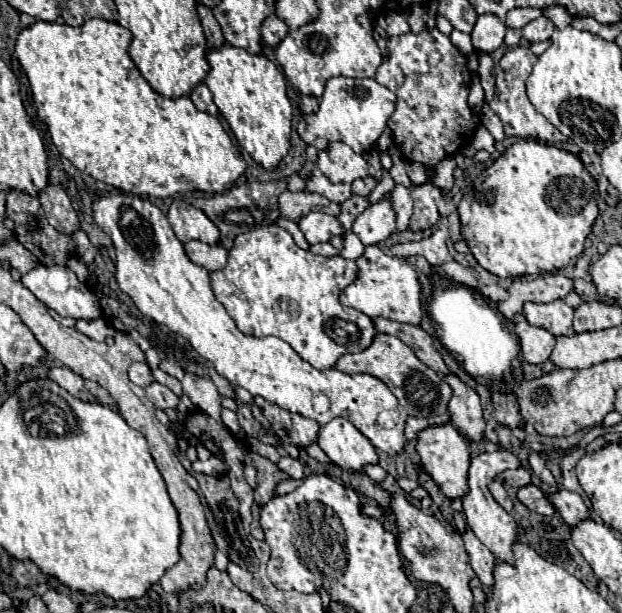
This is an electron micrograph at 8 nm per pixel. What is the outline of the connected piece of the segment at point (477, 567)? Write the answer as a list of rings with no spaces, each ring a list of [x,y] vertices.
[[[470,529],[462,535],[462,539],[464,539],[466,551],[470,555],[470,565],[472,565],[474,573],[476,573],[476,577],[482,581],[484,587],[492,587],[494,585],[492,569],[496,565],[494,555],[478,541],[478,537],[474,537],[474,533],[470,533]]]

